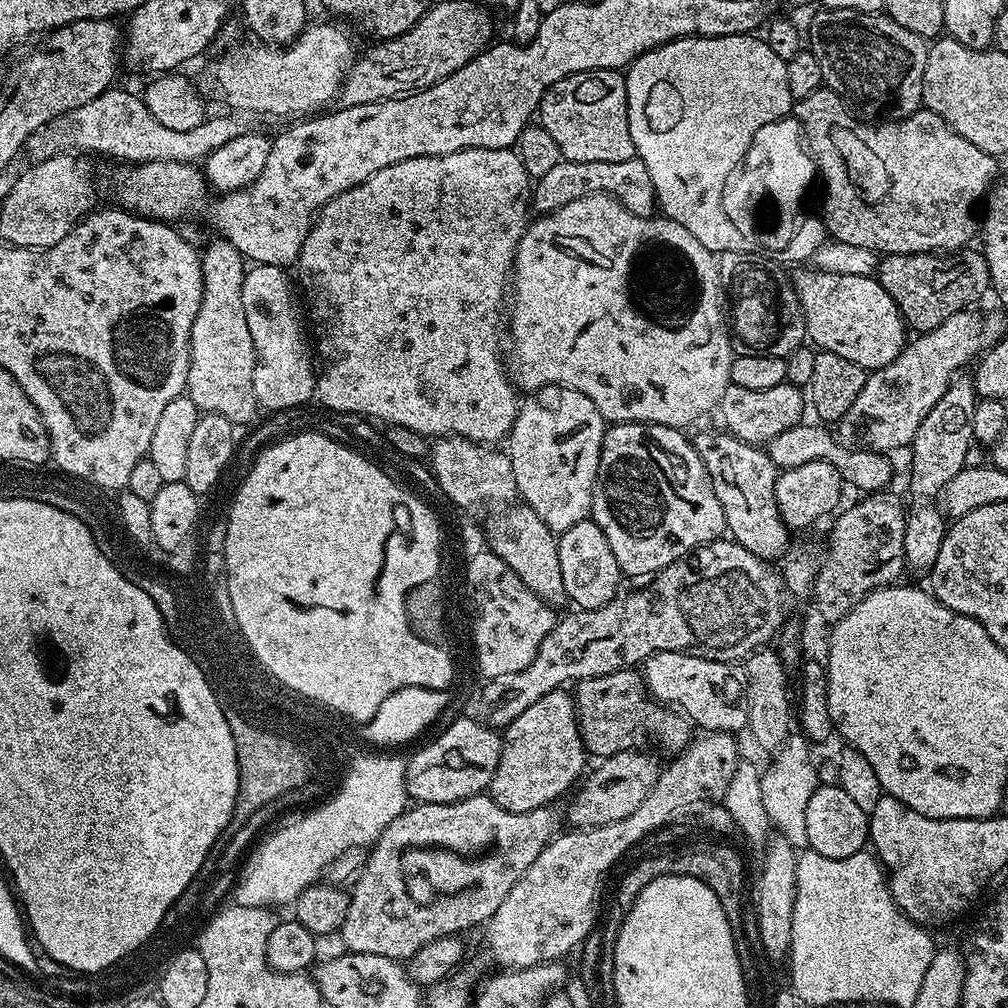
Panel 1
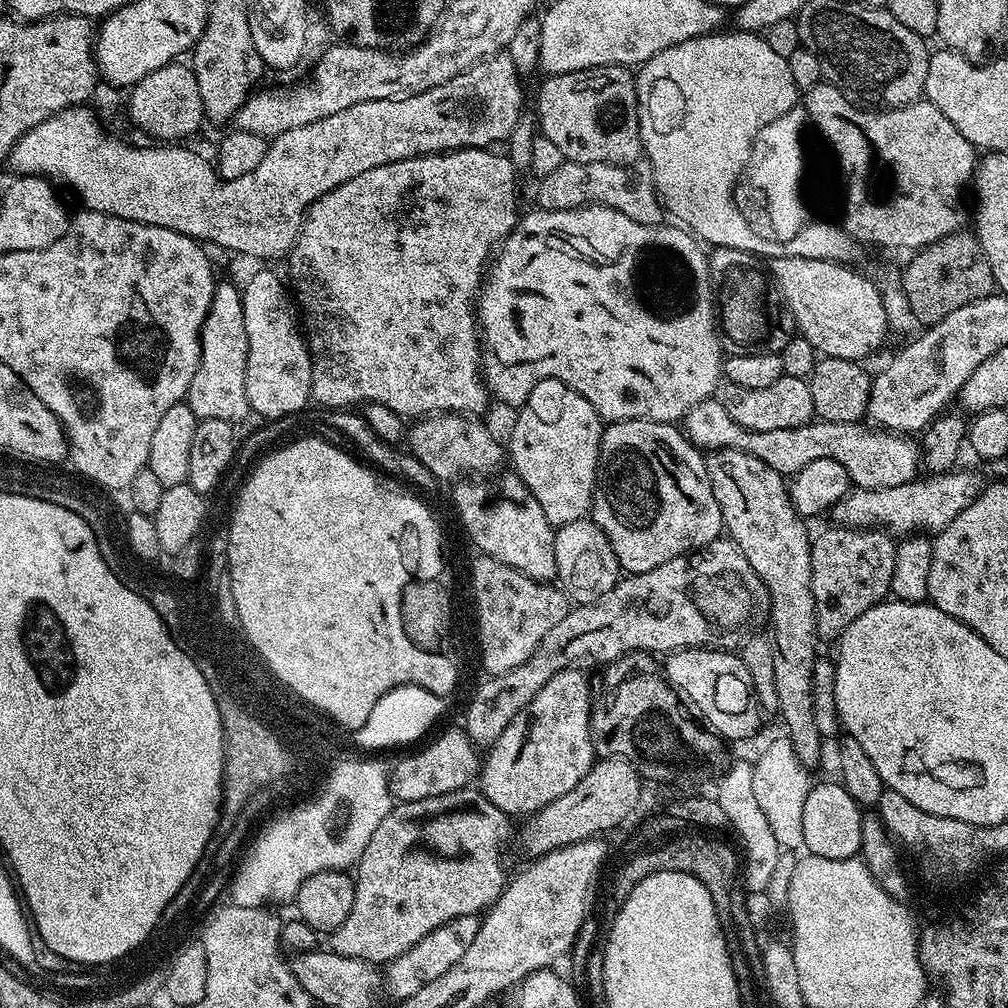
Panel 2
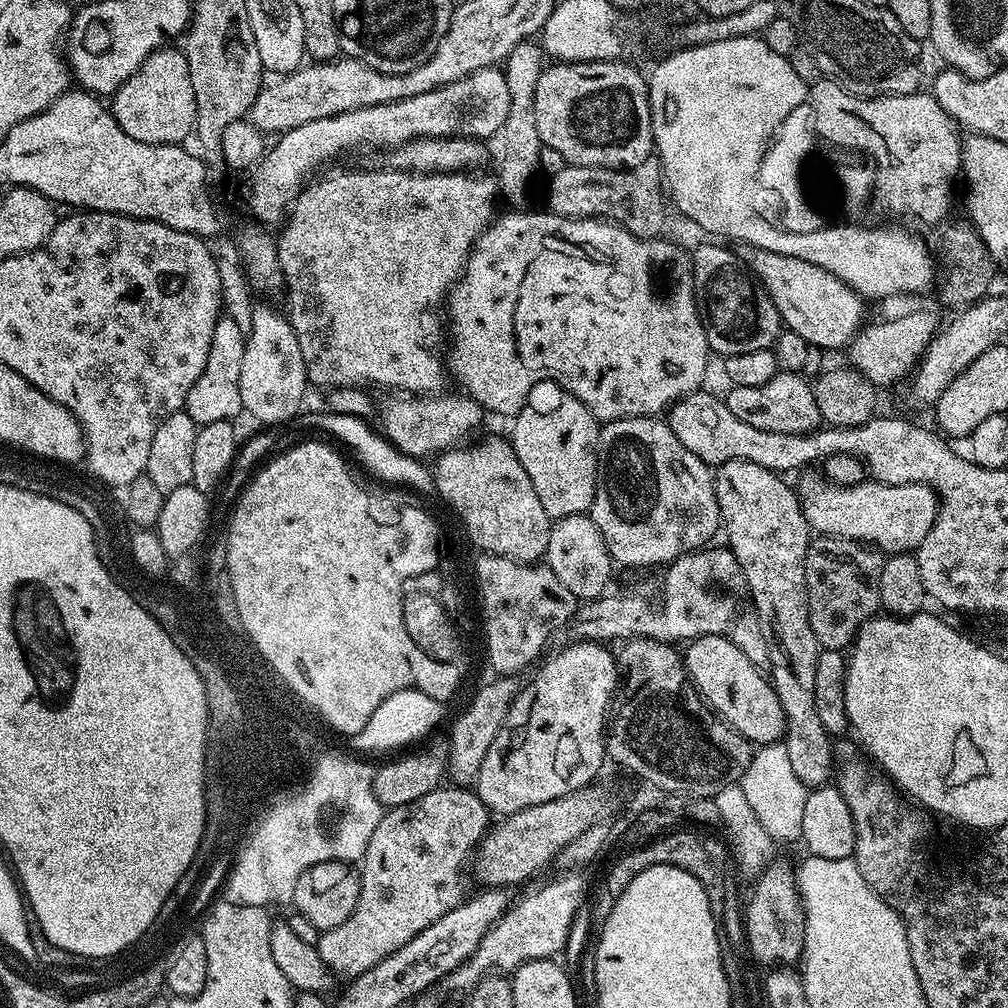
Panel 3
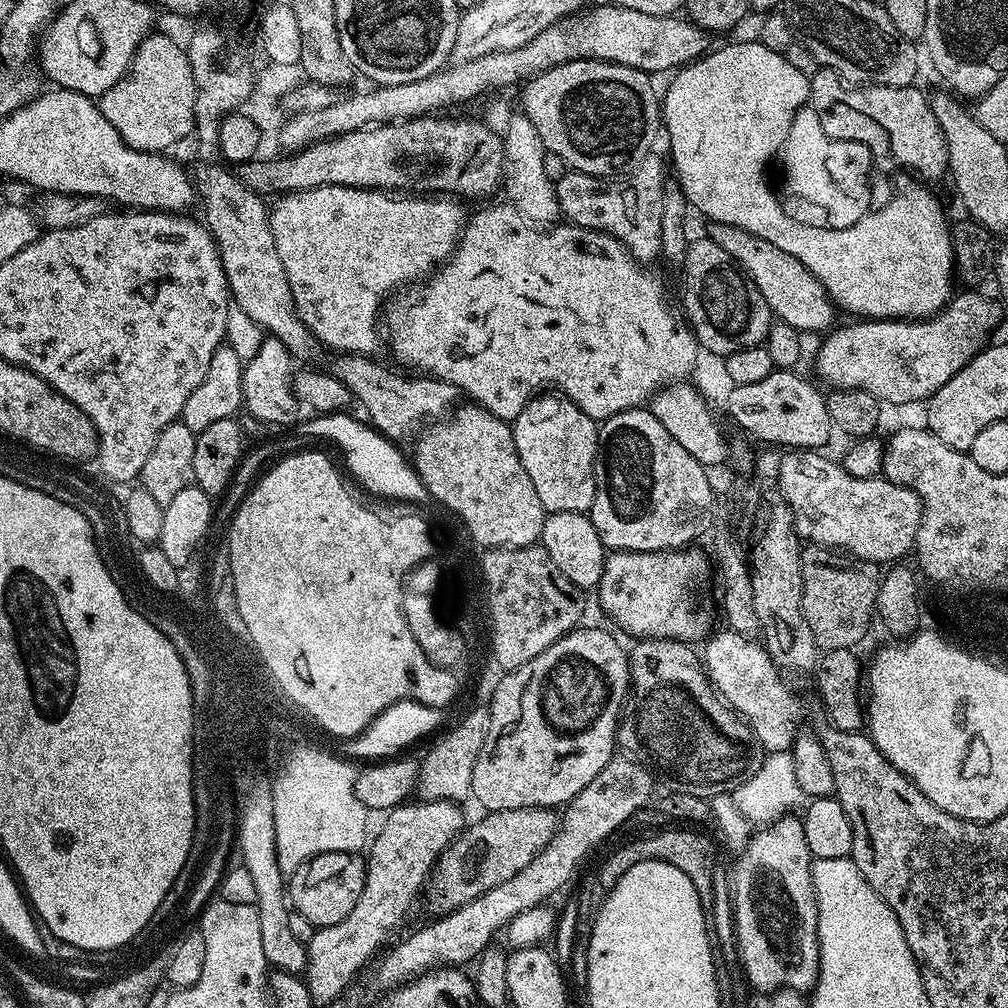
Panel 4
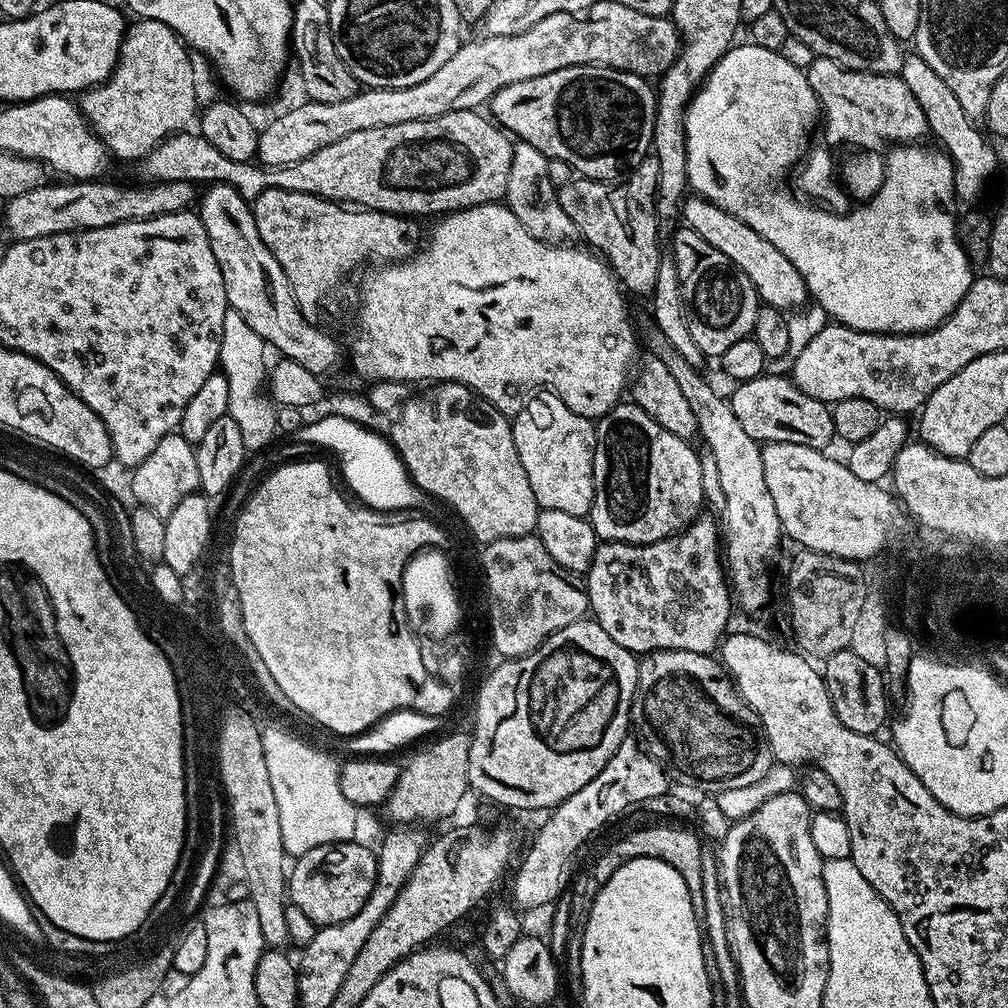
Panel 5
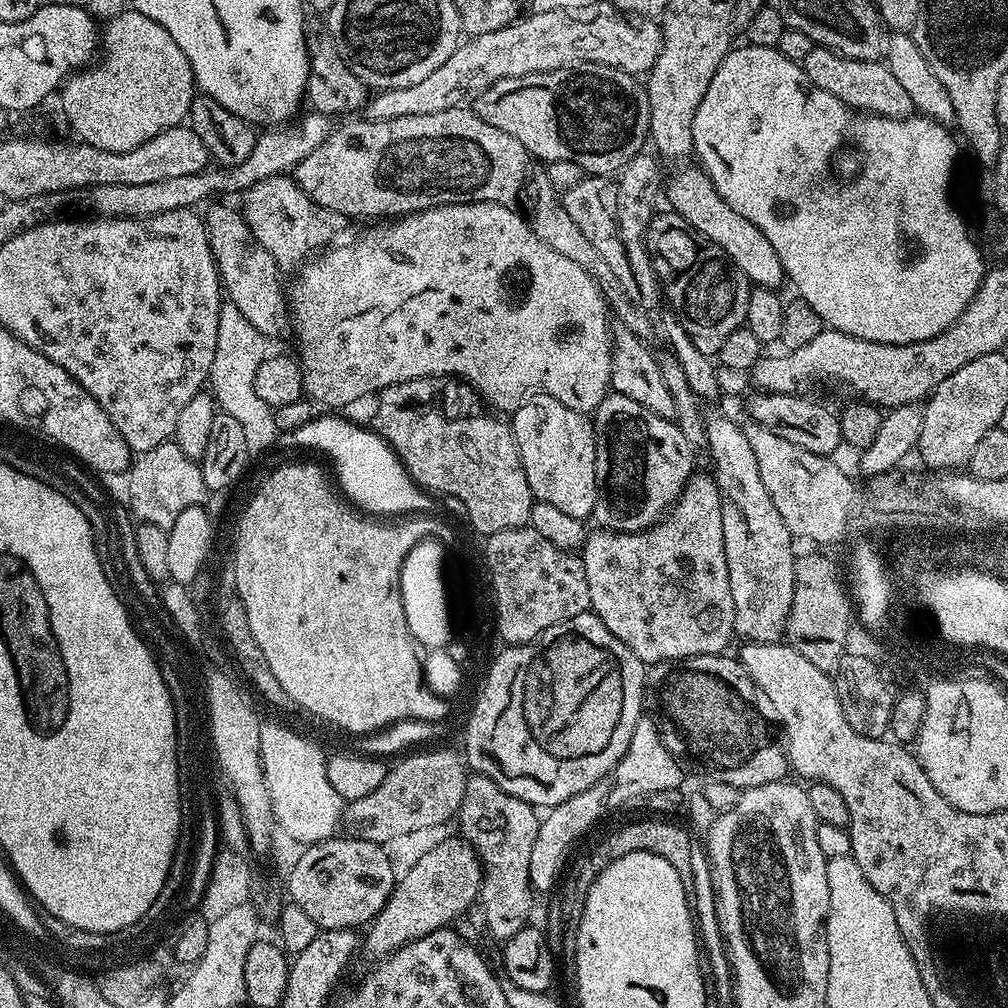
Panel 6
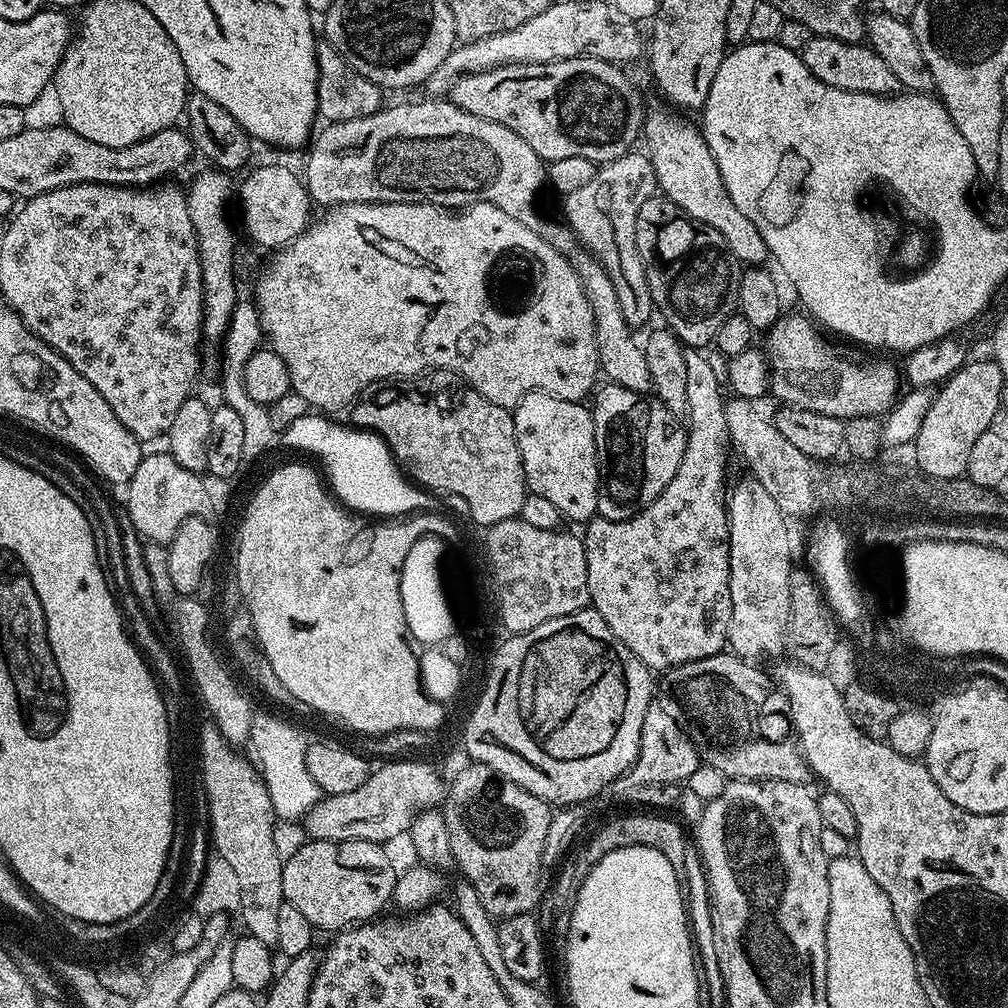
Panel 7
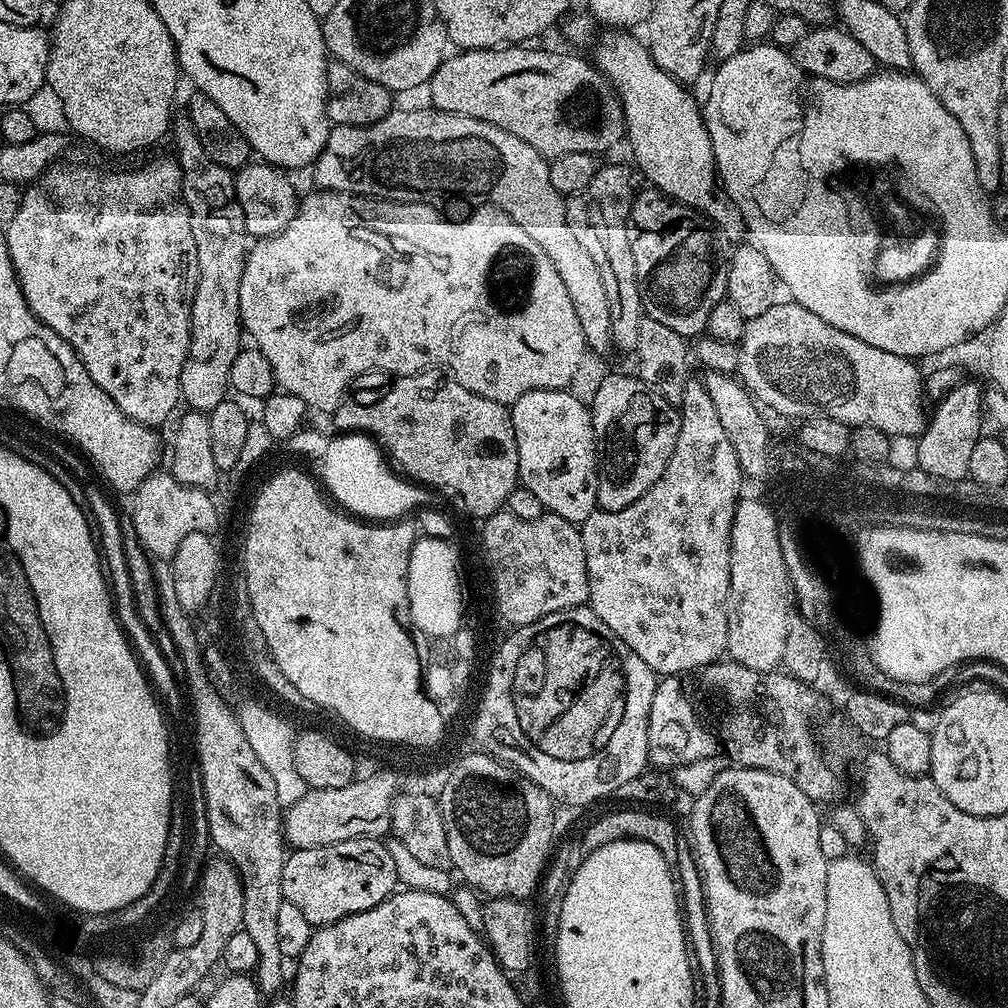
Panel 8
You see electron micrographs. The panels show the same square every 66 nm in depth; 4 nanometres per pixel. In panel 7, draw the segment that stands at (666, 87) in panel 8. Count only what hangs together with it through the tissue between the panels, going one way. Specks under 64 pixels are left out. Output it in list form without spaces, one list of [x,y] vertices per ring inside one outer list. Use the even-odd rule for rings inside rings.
[[[649,111],[644,118],[642,136],[645,141],[648,139],[647,151],[654,166],[657,189],[667,200],[677,204],[691,220],[718,230],[741,265],[763,265],[769,259],[766,242],[762,234],[758,234],[758,226],[754,226],[754,222],[750,222],[750,218],[746,218],[746,214],[734,206],[734,198],[730,198],[726,182],[722,182],[722,174],[714,154],[710,154],[710,146],[704,141],[703,131],[697,125],[695,128],[690,121],[683,120],[688,118],[672,112]]]

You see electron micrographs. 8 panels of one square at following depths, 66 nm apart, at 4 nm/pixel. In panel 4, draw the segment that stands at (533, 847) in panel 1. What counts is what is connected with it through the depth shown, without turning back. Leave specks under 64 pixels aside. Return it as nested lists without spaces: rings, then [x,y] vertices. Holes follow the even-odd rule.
[[[421,799],[420,804],[412,803],[405,802],[399,808],[391,809],[381,819],[385,820],[381,822],[380,829],[377,832],[375,829],[366,848],[366,882],[362,898],[358,898],[354,910],[350,910],[350,914],[342,918],[342,922],[316,929],[314,938],[310,938],[306,946],[308,949],[306,983],[312,995],[313,1005],[326,1006],[349,991],[348,983],[367,966],[368,959],[403,926],[404,919],[411,914],[412,907],[416,904],[416,895],[420,891],[422,893],[425,891],[436,861],[466,827],[464,809],[457,801]]]

